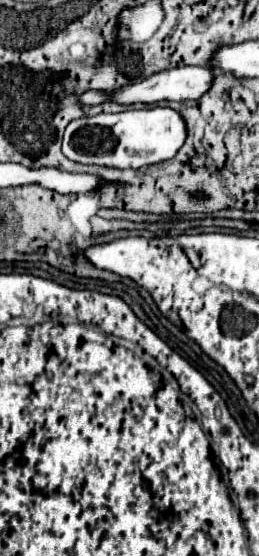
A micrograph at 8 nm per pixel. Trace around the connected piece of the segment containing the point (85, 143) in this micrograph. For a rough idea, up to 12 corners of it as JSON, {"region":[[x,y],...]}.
{"region":[[172,108],[72,120],[62,154],[142,168],[174,158],[186,124]]}

